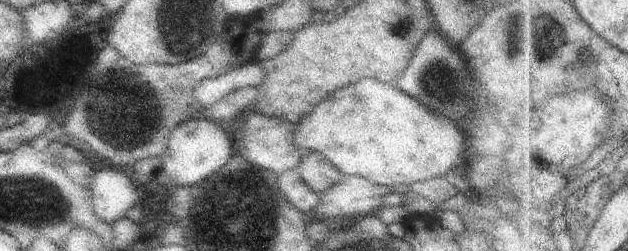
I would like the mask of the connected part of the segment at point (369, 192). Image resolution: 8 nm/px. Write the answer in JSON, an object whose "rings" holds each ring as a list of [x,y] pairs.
{"rings":[[[346,175],[333,187],[321,192],[321,205],[315,209],[317,218],[326,220],[336,216],[355,219],[376,213],[382,199],[396,188],[384,186],[358,175]]]}

